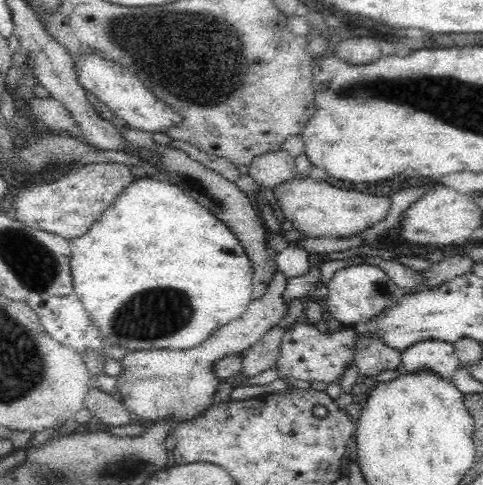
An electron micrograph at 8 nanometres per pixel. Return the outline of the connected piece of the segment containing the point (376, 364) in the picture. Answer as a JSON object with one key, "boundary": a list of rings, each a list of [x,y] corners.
{"boundary":[[[358,337],[356,346],[354,346],[354,359],[356,359],[355,365],[358,367],[358,372],[364,378],[375,378],[380,376],[384,370],[397,370],[400,369],[401,355],[400,352],[396,352],[391,348],[388,348],[386,344],[382,343],[380,339],[370,339],[367,337]]]}

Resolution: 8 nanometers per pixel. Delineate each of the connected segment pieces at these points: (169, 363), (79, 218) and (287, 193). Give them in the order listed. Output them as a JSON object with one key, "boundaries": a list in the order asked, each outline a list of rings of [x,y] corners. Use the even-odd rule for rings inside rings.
{"boundaries":[[[[274,271],[264,294],[252,299],[240,318],[222,326],[200,346],[188,350],[164,348],[130,351],[123,362],[120,361],[123,371],[118,376],[119,400],[128,407],[136,421],[141,418],[156,422],[169,419],[173,425],[202,414],[214,404],[213,399],[221,381],[212,372],[212,363],[249,349],[288,316],[288,303],[284,301],[286,287],[287,278],[280,271]]],[[[112,161],[78,166],[58,180],[22,190],[16,196],[12,218],[22,226],[57,234],[72,242],[86,234],[118,198],[124,186],[132,182],[131,168]]],[[[298,175],[276,188],[267,196],[281,221],[292,222],[294,230],[310,238],[354,238],[364,230],[386,220],[392,208],[388,196],[372,196],[356,190],[342,190],[328,182],[316,180],[312,175]]]]}

